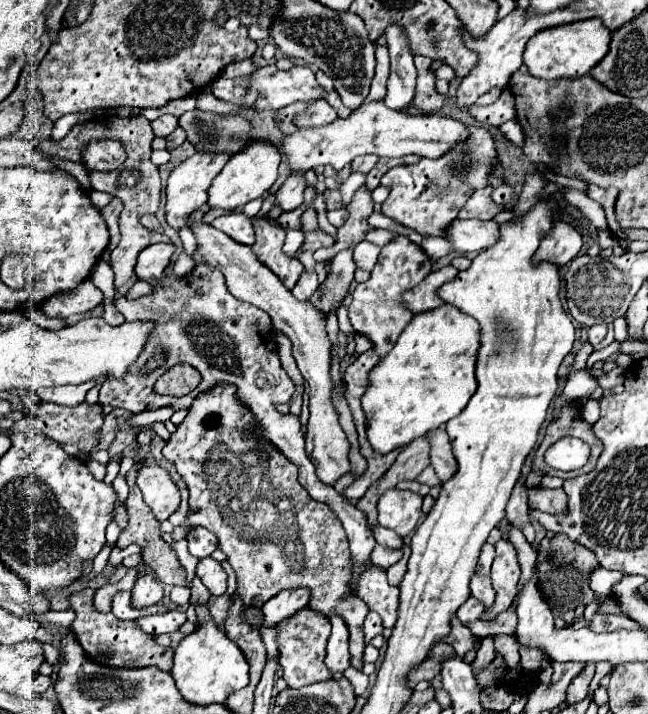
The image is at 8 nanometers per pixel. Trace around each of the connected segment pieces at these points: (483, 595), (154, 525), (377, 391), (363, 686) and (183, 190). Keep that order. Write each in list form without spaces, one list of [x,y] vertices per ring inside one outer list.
[[[473,574],[471,584],[469,584],[469,590],[471,590],[471,596],[473,598],[477,598],[477,600],[481,600],[485,604],[485,608],[491,608],[493,600],[495,600],[495,592],[491,588],[491,578],[489,576],[481,578],[481,576]]]
[[[137,448],[133,450],[135,466],[127,472],[127,484],[129,484],[129,488],[131,488],[129,498],[127,498],[129,526],[127,526],[127,530],[121,532],[121,536],[119,536],[119,540],[117,540],[117,546],[119,546],[119,548],[125,548],[125,546],[129,546],[129,544],[139,544],[139,546],[143,548],[143,560],[145,560],[147,568],[149,568],[151,572],[155,572],[157,578],[159,578],[163,584],[171,584],[171,586],[179,584],[179,586],[185,586],[185,570],[183,570],[183,566],[179,564],[179,560],[177,560],[177,556],[175,556],[173,548],[161,538],[159,520],[153,516],[153,512],[149,510],[149,506],[143,502],[141,490],[139,490],[139,486],[137,486],[137,482],[135,482],[135,480],[137,480],[137,474],[139,474],[139,468],[145,464],[145,458],[147,458],[147,456],[145,456],[143,450],[137,450]]]
[[[451,304],[415,314],[393,350],[369,372],[369,386],[361,406],[367,414],[371,448],[379,454],[389,454],[457,416],[477,390],[477,350],[479,324],[469,314]]]
[[[353,666],[343,674],[351,684],[353,684],[353,688],[355,688],[355,694],[357,696],[363,696],[365,692],[367,692],[367,686],[369,686],[369,678],[361,672],[361,670],[355,670]]]
[[[193,154],[191,158],[187,158],[185,162],[181,162],[167,180],[167,202],[165,202],[165,220],[171,228],[179,230],[185,226],[185,220],[189,218],[189,214],[193,214],[199,206],[203,206],[207,202],[207,188],[211,186],[213,178],[221,172],[221,168],[225,166],[225,162],[229,160],[227,154]]]

